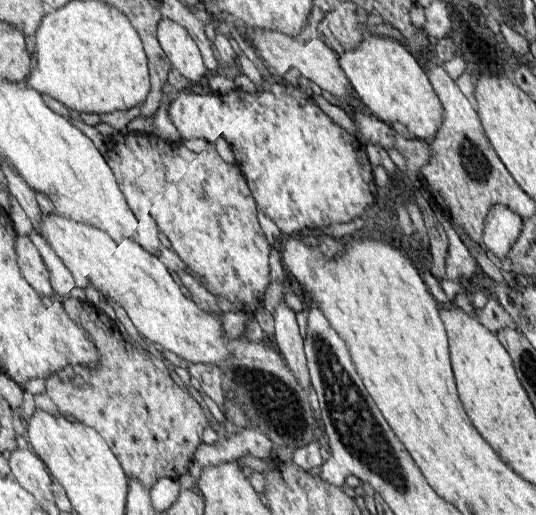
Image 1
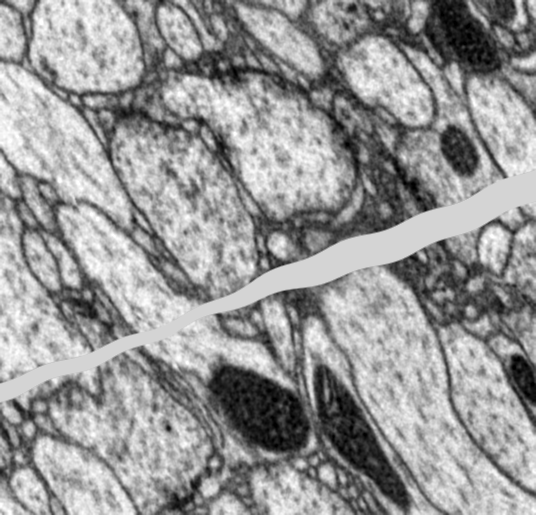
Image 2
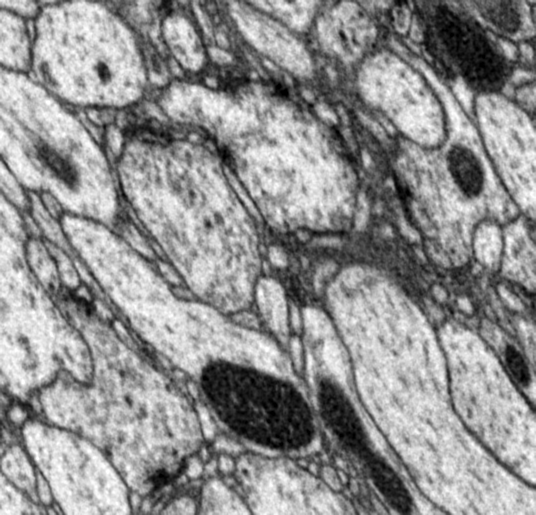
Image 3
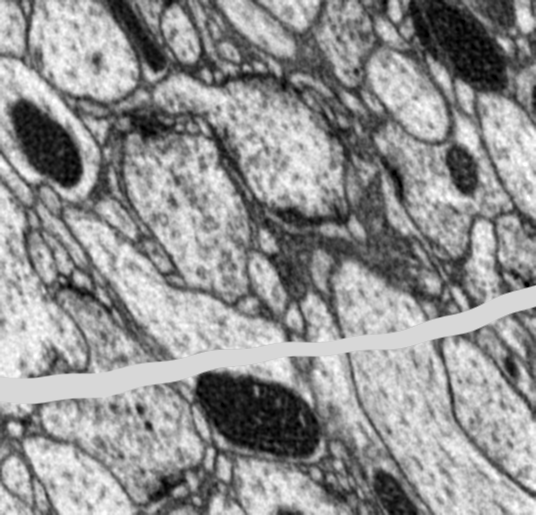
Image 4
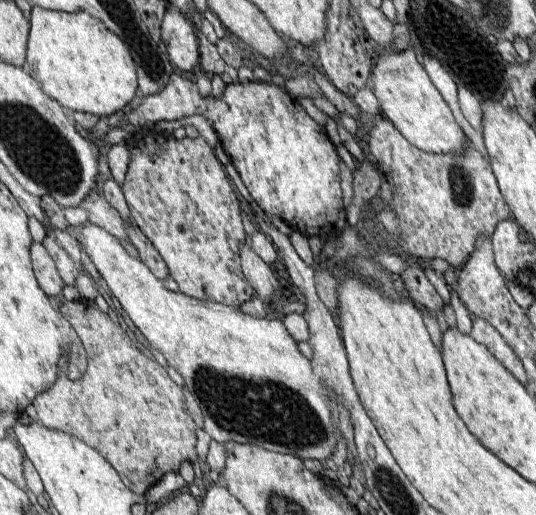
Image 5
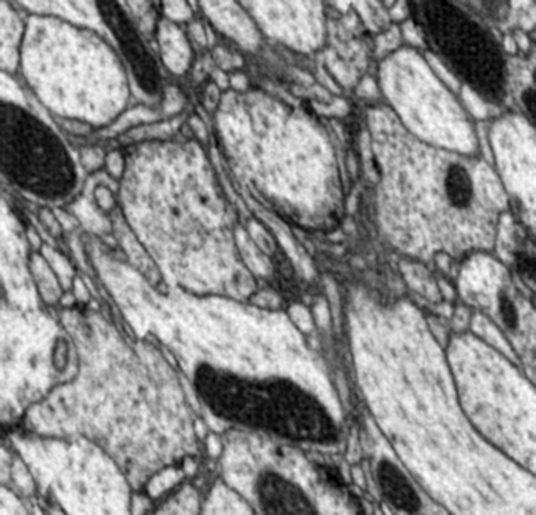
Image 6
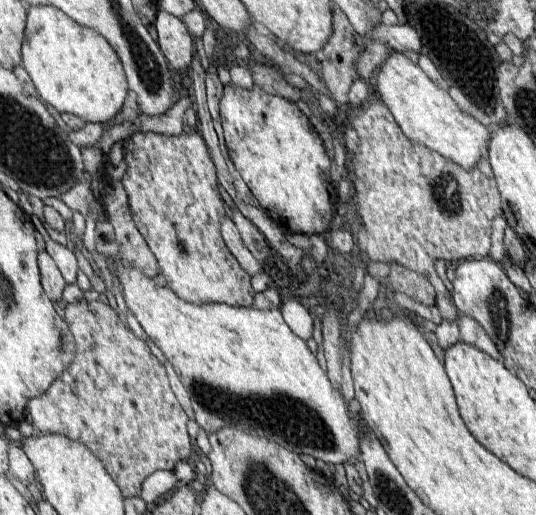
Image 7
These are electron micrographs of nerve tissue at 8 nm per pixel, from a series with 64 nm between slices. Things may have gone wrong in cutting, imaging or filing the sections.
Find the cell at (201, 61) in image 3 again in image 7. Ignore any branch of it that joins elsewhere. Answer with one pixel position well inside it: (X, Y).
(176, 43)

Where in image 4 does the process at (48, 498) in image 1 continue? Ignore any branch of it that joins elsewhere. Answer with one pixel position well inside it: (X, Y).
(18, 475)

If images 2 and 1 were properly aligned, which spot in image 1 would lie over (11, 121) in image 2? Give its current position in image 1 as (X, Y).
(7, 131)

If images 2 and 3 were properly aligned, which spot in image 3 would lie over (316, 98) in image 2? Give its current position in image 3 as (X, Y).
(323, 111)

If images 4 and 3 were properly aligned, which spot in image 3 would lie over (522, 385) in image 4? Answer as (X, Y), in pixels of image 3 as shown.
(520, 375)

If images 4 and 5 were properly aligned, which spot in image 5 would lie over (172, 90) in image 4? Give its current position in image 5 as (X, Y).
(173, 97)

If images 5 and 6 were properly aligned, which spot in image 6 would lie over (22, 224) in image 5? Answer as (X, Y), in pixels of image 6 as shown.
(19, 230)

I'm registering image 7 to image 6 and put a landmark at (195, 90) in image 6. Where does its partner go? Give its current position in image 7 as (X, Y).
(198, 84)

